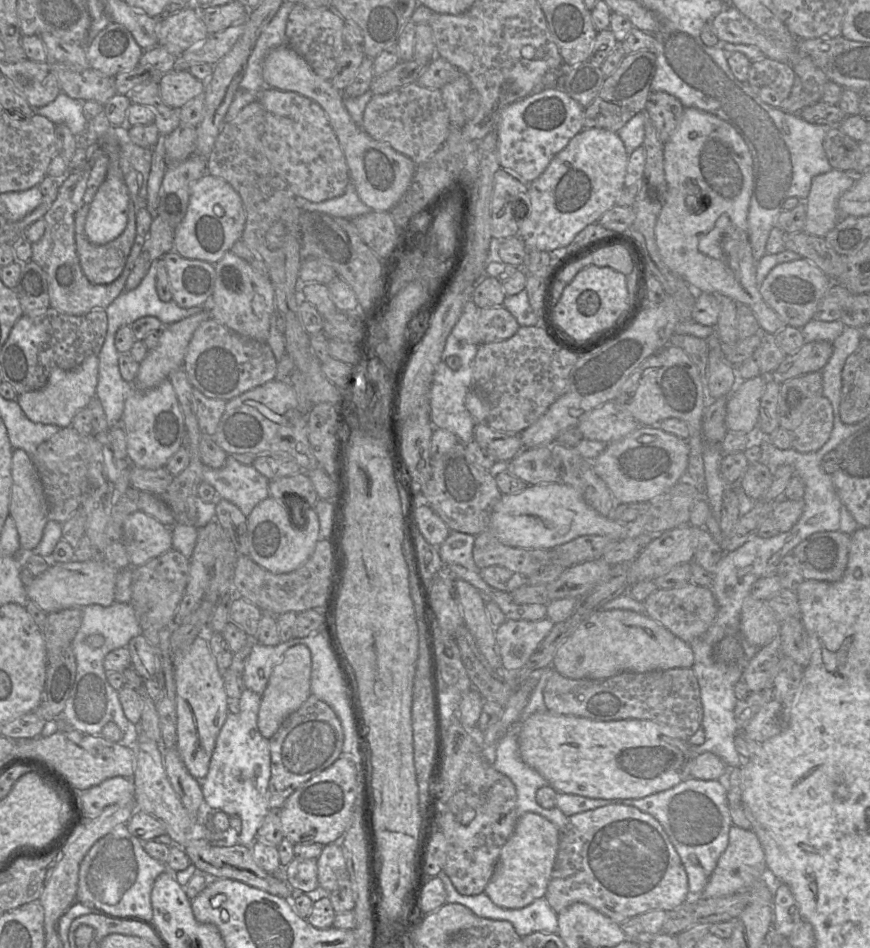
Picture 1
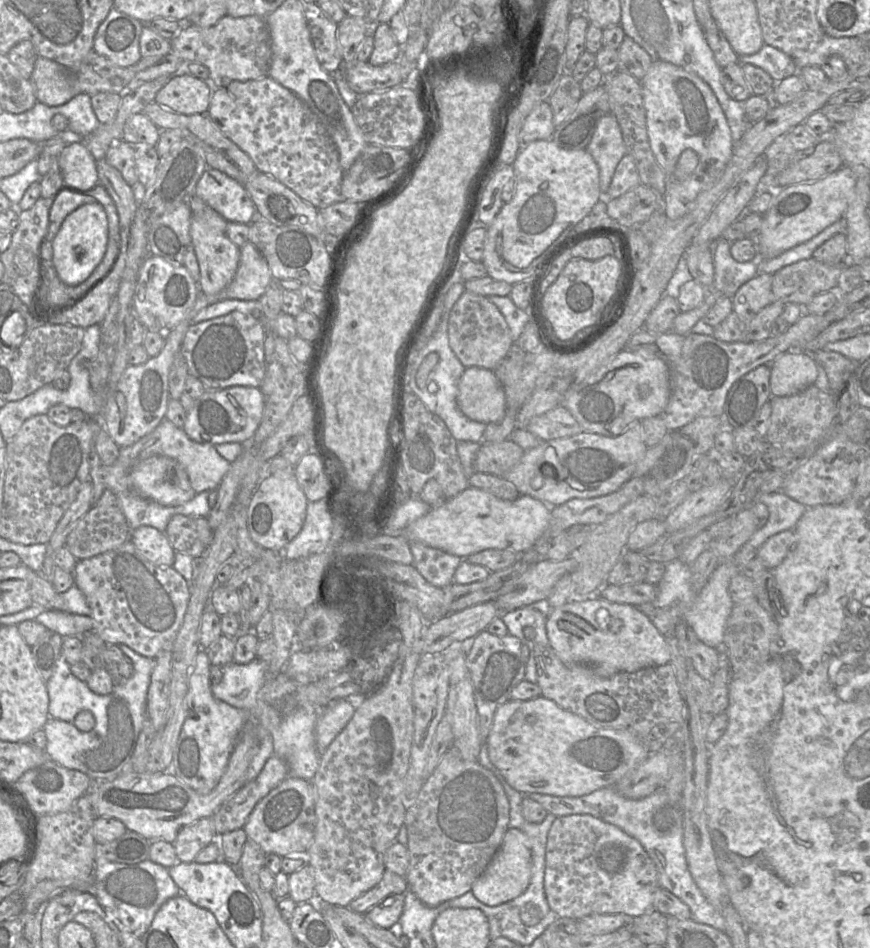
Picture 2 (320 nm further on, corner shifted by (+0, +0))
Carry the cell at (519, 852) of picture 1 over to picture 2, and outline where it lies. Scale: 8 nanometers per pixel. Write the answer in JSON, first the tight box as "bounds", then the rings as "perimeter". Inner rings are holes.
{"bounds":[472,827,532,906],"perimeter":[[[509,827],[502,843],[484,872],[474,882],[472,893],[487,906],[498,906],[520,896],[527,889],[532,869],[530,841],[521,830]]]}

